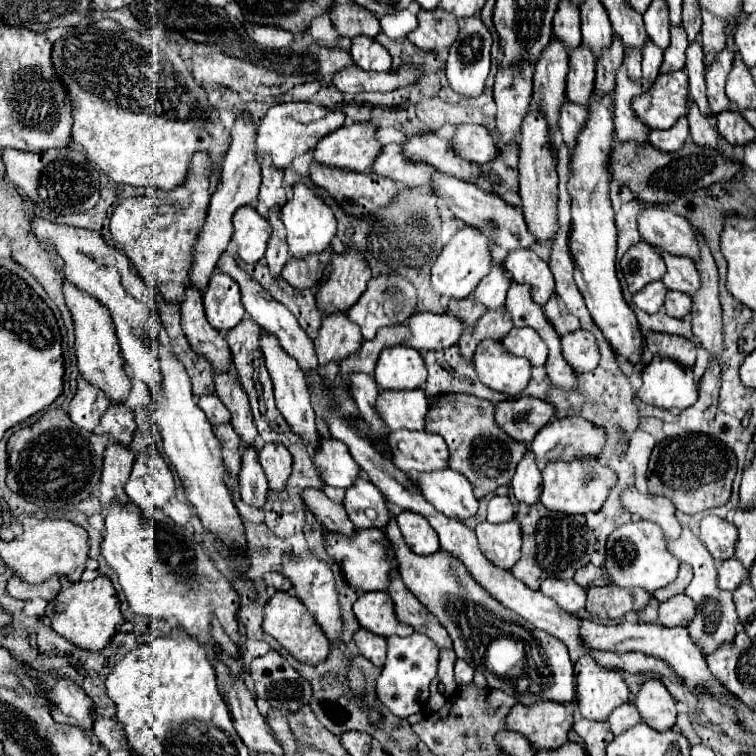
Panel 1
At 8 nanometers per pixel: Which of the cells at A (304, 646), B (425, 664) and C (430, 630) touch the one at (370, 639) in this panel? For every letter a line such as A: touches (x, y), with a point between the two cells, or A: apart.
A: apart
B: touches (386, 653)
C: apart

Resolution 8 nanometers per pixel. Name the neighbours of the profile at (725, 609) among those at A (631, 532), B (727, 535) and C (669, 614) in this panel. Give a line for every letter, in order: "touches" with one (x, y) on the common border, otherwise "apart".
A: touches (670, 552)
B: touches (707, 549)
C: touches (694, 605)

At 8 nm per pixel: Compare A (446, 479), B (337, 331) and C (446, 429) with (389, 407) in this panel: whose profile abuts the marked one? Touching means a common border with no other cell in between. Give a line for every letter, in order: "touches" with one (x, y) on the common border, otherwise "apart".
A: apart
B: apart
C: touches (426, 414)

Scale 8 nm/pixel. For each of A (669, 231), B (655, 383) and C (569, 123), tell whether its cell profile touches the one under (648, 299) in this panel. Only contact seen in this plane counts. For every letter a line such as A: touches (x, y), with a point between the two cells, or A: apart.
A: apart
B: apart
C: apart

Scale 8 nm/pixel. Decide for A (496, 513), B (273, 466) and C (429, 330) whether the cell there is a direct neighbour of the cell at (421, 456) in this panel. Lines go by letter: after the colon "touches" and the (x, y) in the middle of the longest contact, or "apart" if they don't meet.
A: apart
B: apart
C: apart

